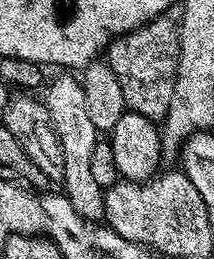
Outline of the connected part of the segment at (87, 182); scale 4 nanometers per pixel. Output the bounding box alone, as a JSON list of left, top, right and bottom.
[42,74,104,221]

